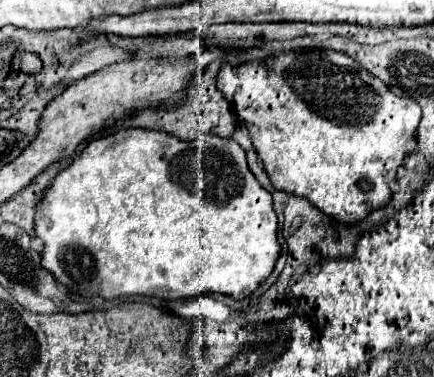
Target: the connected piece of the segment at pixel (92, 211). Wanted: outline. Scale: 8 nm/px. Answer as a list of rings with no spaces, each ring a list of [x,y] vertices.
[[[120,130],[112,136],[92,140],[80,156],[74,158],[74,162],[62,170],[56,178],[50,190],[44,192],[42,202],[36,208],[36,236],[44,240],[44,252],[42,252],[42,266],[50,270],[60,284],[64,284],[70,292],[90,292],[98,294],[104,300],[114,300],[122,296],[156,296],[160,300],[180,300],[180,298],[196,298],[204,292],[218,292],[226,294],[234,300],[248,298],[260,284],[266,282],[266,278],[272,274],[282,246],[278,242],[278,218],[272,208],[272,196],[268,190],[262,188],[262,184],[256,180],[256,176],[250,172],[246,162],[246,152],[240,144],[236,144],[232,138],[220,138],[220,136],[200,136],[194,142],[180,142],[178,138],[172,138],[170,134],[156,132],[156,130]]]

